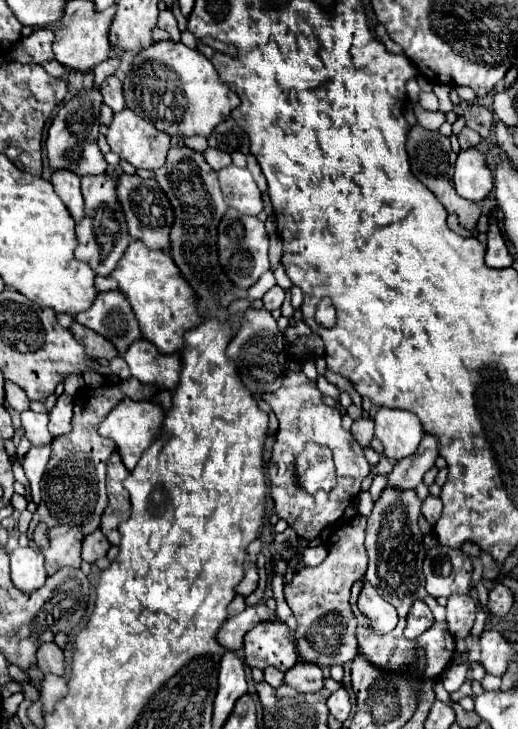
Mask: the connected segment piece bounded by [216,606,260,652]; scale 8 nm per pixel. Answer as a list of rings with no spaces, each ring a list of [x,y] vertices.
[[[246,608],[242,614],[238,616],[232,616],[228,618],[222,628],[218,630],[218,644],[224,648],[224,650],[232,650],[236,652],[238,648],[242,648],[242,638],[248,630],[252,630],[256,624],[258,624],[258,614],[256,614],[256,608]]]

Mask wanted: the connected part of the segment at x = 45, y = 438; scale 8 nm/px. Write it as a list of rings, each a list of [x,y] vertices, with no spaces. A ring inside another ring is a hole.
[[[26,410],[20,414],[22,418],[22,426],[26,432],[26,438],[30,440],[32,446],[44,446],[52,442],[52,436],[46,428],[48,424],[48,414],[36,414],[32,410]]]

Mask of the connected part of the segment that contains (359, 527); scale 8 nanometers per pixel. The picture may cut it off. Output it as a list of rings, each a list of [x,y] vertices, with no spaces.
[[[354,516],[344,526],[336,528],[328,538],[328,556],[322,564],[310,568],[300,568],[292,584],[284,588],[286,602],[296,616],[296,652],[298,662],[316,664],[316,666],[330,666],[330,664],[346,664],[352,662],[358,654],[358,644],[354,638],[356,618],[350,610],[350,588],[356,580],[364,580],[368,554],[364,548],[364,528],[366,518]]]

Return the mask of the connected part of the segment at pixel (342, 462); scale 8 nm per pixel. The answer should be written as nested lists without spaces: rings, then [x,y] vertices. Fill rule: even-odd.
[[[292,372],[286,376],[282,388],[270,394],[262,394],[262,400],[270,404],[272,412],[276,414],[280,426],[276,432],[276,442],[272,450],[272,458],[268,462],[268,478],[270,478],[270,496],[274,500],[274,512],[278,518],[286,520],[300,538],[314,540],[322,528],[334,524],[344,514],[344,508],[354,502],[360,492],[362,480],[370,474],[370,464],[364,458],[362,446],[354,440],[350,432],[340,426],[340,412],[338,408],[328,408],[322,402],[322,394],[318,392],[316,384],[310,382],[302,372]],[[308,440],[318,444],[326,444],[334,454],[334,464],[338,468],[338,482],[328,494],[306,494],[298,488],[294,480],[294,456],[302,452]]]

